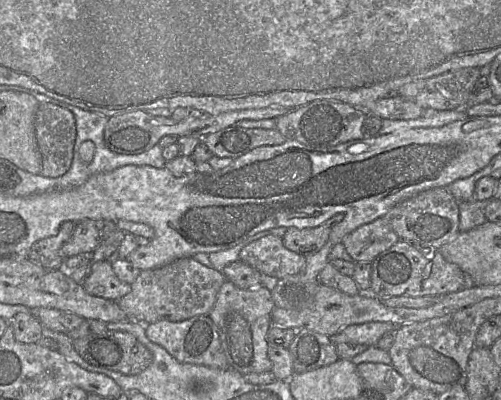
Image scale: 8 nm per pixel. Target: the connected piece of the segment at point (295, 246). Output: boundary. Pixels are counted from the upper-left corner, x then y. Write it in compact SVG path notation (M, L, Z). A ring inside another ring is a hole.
M336 214L315 228L287 228L282 236L284 246L307 258L318 252L328 241L333 228L344 219L344 214Z

